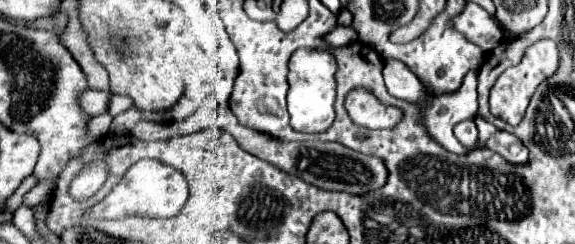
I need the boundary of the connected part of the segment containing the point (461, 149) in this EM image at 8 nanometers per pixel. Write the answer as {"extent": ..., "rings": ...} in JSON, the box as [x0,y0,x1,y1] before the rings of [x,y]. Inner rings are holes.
{"extent":[422,70,478,154],"rings":[[[478,70],[468,72],[464,76],[462,86],[458,88],[458,92],[446,94],[446,96],[438,96],[432,100],[432,104],[422,110],[424,118],[426,118],[426,128],[430,132],[430,136],[440,142],[446,150],[455,154],[465,154],[468,150],[456,140],[452,128],[474,116],[476,108],[478,108],[478,100],[476,100],[476,76]]]}

